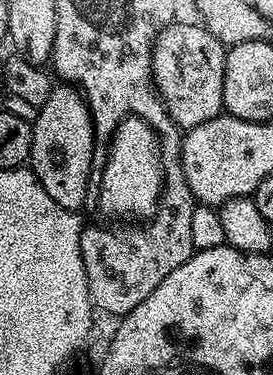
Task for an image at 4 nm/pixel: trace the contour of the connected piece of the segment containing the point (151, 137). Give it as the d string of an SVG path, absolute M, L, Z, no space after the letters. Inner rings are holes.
M132 114L115 125L110 142L110 152L106 158L98 192L98 208L101 214L108 218L149 219L157 211L165 180L157 133Z

